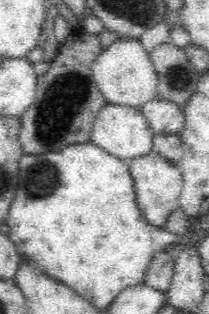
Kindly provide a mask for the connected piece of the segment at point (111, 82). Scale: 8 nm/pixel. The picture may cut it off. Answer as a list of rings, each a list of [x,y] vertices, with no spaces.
[[[119,39],[109,44],[94,60],[91,77],[107,105],[137,110],[156,99],[155,72],[137,39]]]

